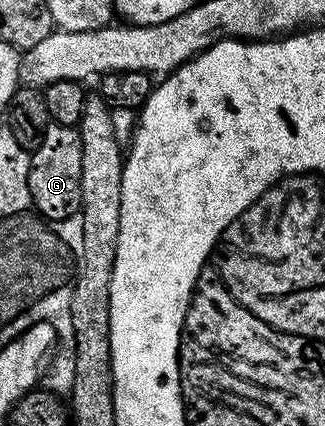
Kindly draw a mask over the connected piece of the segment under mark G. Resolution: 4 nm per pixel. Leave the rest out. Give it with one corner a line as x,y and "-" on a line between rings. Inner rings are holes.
49,123
42,142
31,153
28,185
32,206
46,219
68,219
79,213
82,198
82,142
76,128

